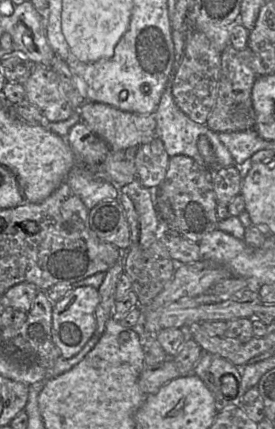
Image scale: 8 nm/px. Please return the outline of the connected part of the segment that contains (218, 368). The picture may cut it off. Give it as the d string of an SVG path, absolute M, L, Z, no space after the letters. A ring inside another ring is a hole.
M204 352L197 362L193 373L200 377L215 399L215 407L218 412L227 408L241 407L241 402L247 387L242 385L241 367L233 365L228 360L208 352ZM226 374L232 374L239 382L238 394L233 399L228 399L222 394L221 379Z

